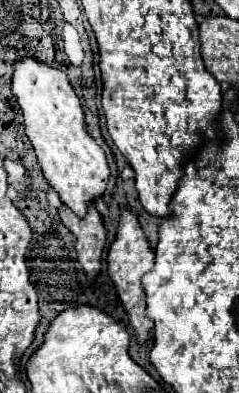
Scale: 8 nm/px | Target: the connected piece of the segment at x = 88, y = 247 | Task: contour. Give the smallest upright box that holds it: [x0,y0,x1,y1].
[58,203,106,281]

